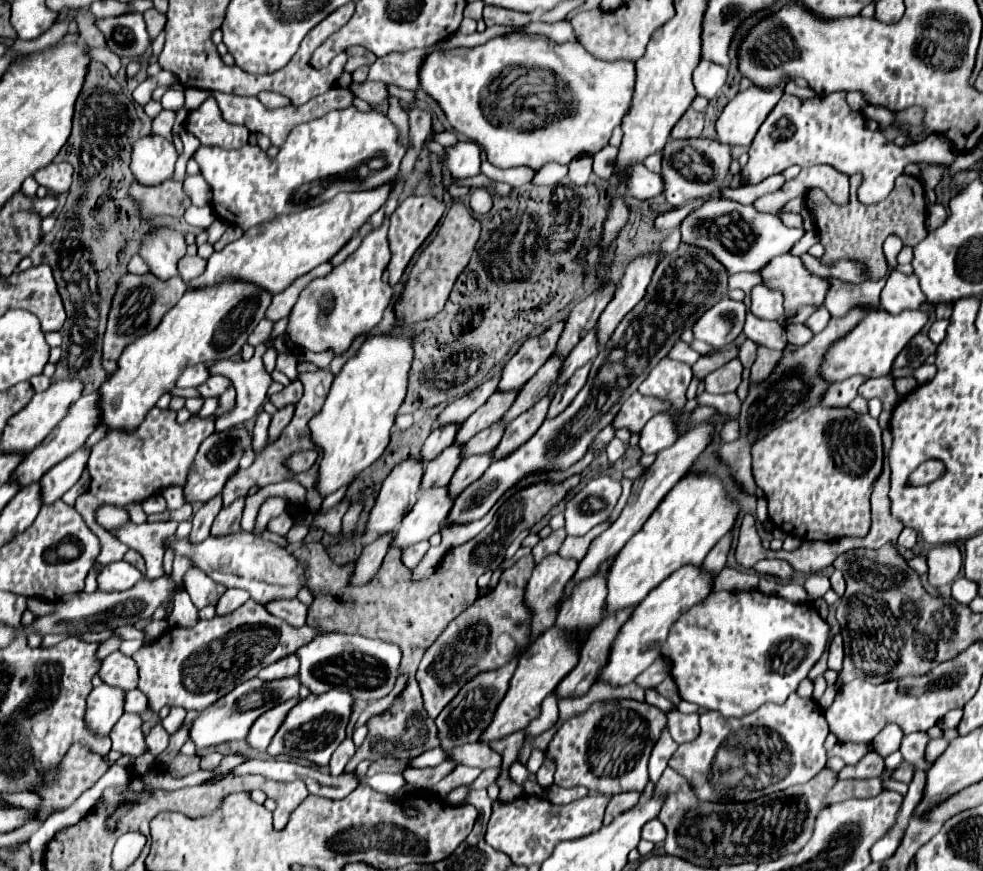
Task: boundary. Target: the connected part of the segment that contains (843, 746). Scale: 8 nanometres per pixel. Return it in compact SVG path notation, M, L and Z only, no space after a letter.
M853 742L838 743L827 752L827 758L840 757L846 765L856 764L872 747L868 744L856 745Z

